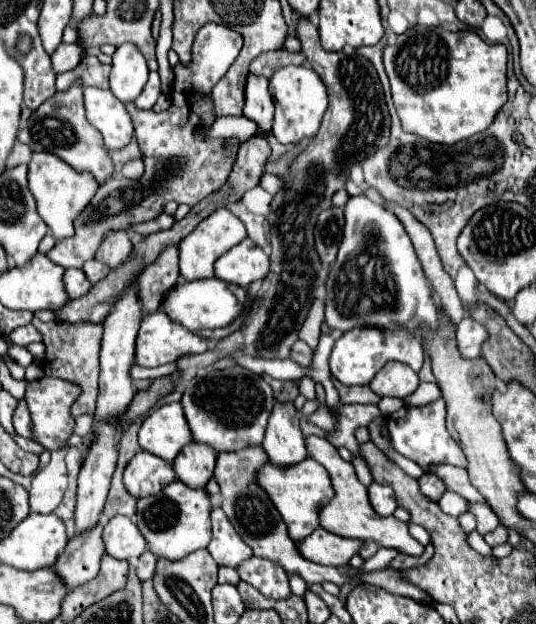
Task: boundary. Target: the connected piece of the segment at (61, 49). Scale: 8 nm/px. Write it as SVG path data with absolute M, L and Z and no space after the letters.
M60 44L56 48L56 52L52 54L52 66L54 66L54 72L66 72L70 68L74 68L78 62L80 62L80 56L82 56L82 48L80 44Z

